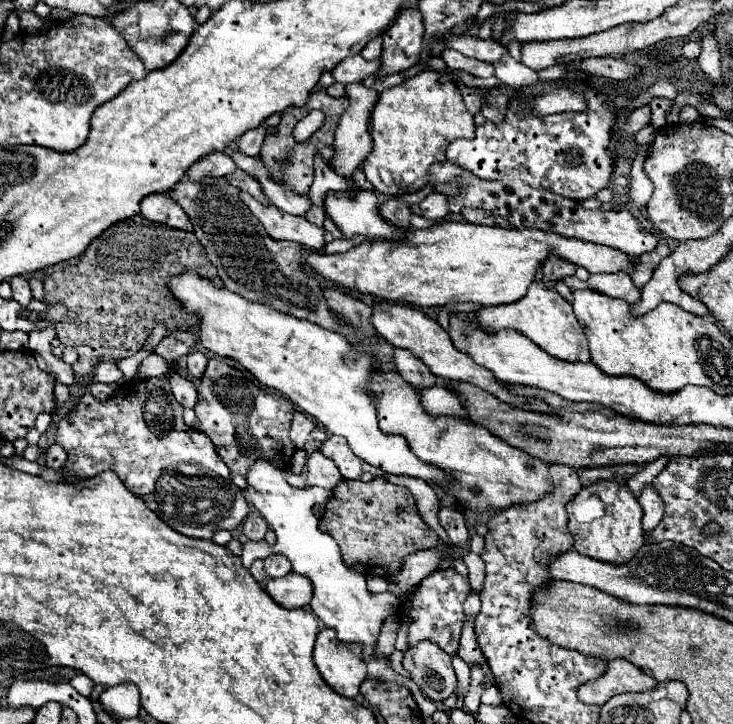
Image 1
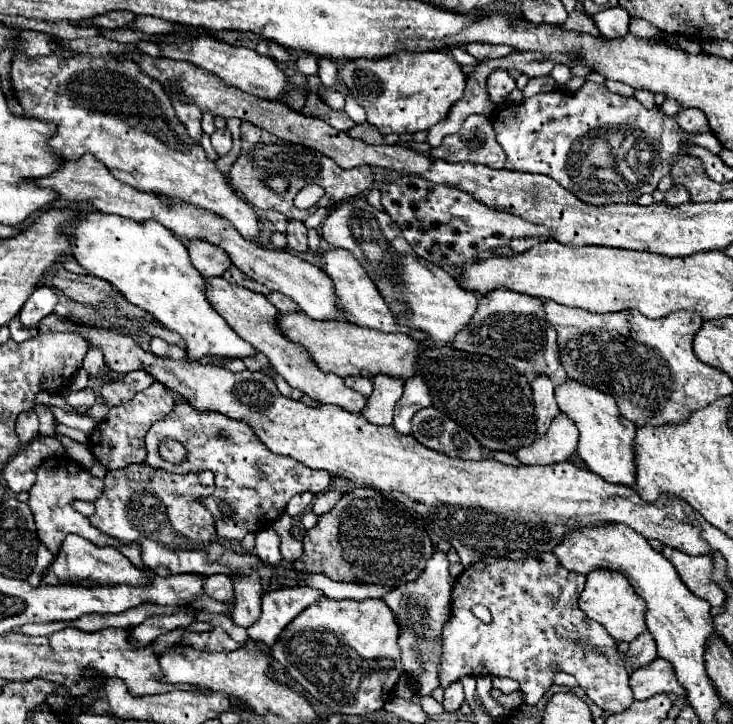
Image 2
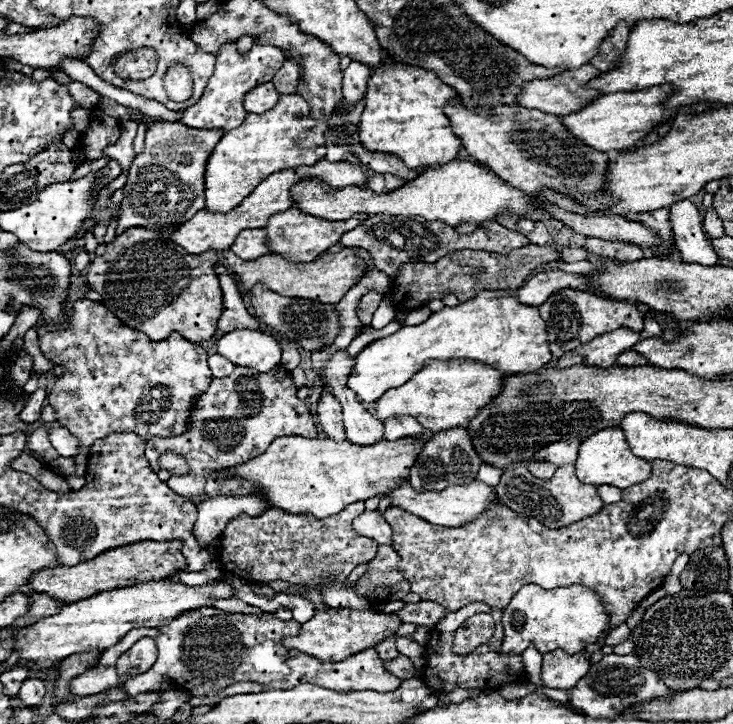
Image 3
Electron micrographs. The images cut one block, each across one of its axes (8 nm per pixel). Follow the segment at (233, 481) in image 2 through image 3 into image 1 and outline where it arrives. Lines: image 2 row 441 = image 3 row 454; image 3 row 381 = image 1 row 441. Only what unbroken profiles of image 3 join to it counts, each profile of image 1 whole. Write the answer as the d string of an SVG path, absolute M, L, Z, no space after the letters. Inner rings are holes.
M222 356L208 360L208 368L198 386L200 400L194 408L196 424L194 430L200 430L210 436L216 452L226 462L226 466L242 476L246 468L260 456L270 458L276 466L288 468L294 454L294 444L288 436L296 408L290 400L266 394L252 380L248 380L238 368L228 366Z

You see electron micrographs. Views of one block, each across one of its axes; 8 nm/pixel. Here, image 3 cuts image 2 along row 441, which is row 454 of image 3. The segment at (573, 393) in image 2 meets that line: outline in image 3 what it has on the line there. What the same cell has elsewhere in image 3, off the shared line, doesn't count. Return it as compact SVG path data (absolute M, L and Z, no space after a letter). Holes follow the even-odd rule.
M606 428L604 432L596 432L596 436L590 436L588 440L582 442L576 460L576 476L580 482L592 486L608 484L616 488L628 488L650 476L650 464L644 458L632 454L626 436L620 428Z

